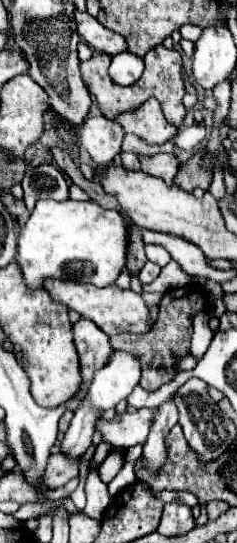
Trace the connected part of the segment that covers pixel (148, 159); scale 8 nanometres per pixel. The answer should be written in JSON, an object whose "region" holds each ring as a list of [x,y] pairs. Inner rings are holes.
{"region":[[[156,154],[156,156],[140,156],[142,170],[164,178],[164,182],[172,182],[178,170],[178,160],[174,154]]]}

